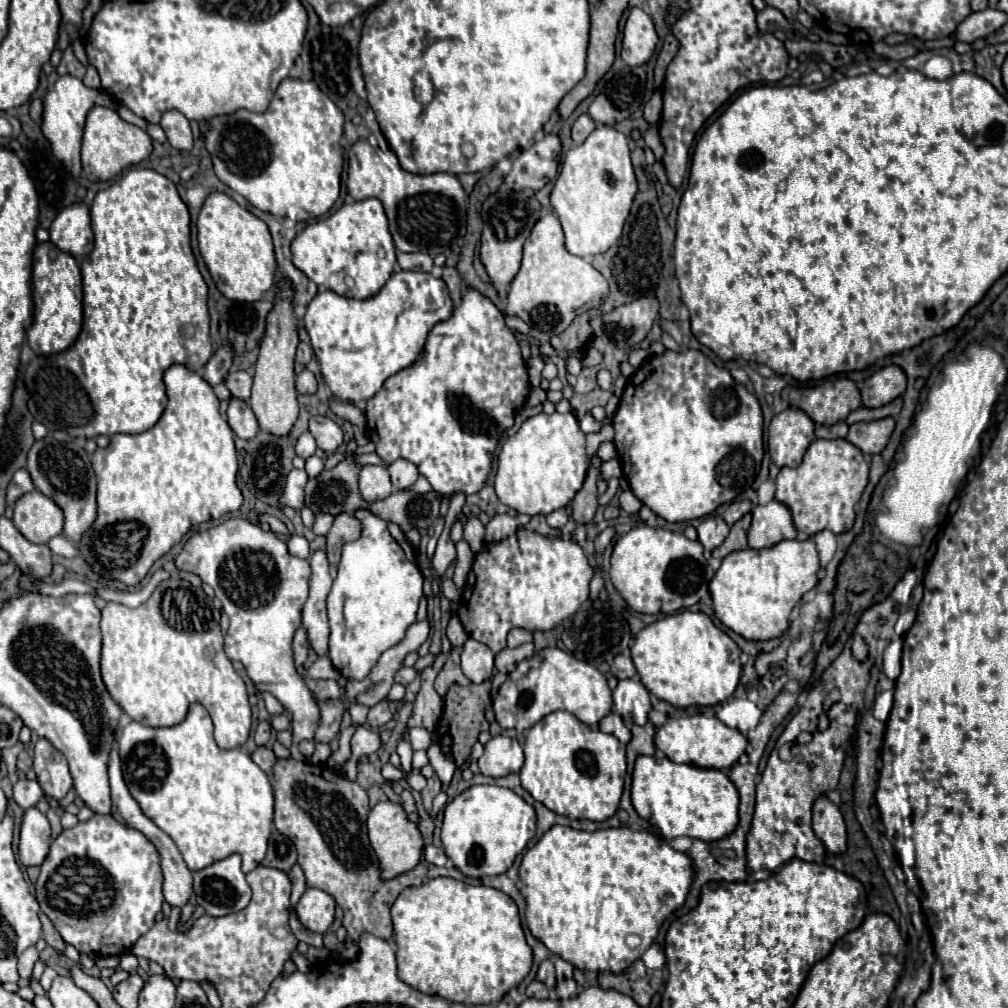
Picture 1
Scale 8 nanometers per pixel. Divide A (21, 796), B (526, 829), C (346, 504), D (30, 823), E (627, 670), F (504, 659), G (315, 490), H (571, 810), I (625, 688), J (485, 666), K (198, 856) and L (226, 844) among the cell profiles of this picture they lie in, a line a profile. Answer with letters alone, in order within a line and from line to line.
A
B
C G
D
E
F
H
I
J
K L

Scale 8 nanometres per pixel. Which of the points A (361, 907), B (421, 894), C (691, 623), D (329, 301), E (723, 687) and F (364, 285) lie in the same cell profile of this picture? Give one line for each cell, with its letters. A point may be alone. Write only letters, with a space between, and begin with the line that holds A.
A
B
C E
D
F

